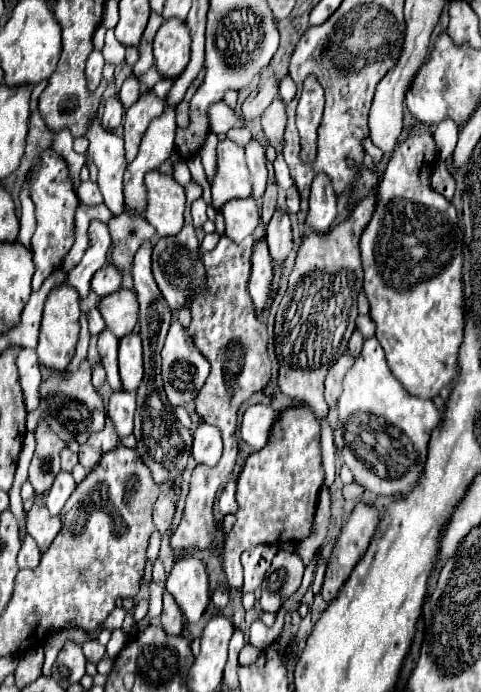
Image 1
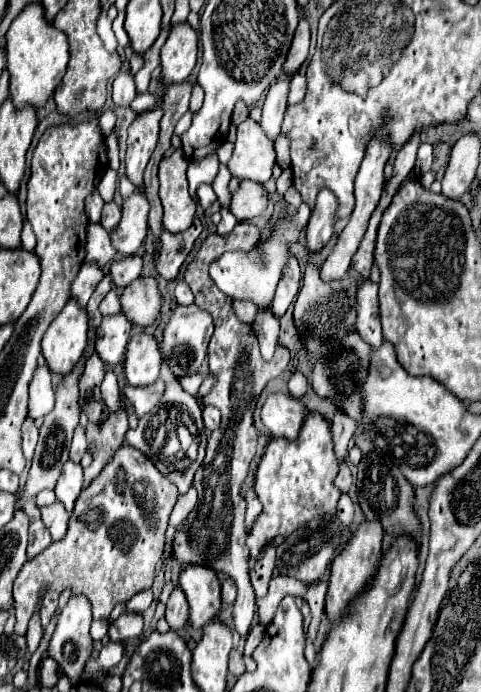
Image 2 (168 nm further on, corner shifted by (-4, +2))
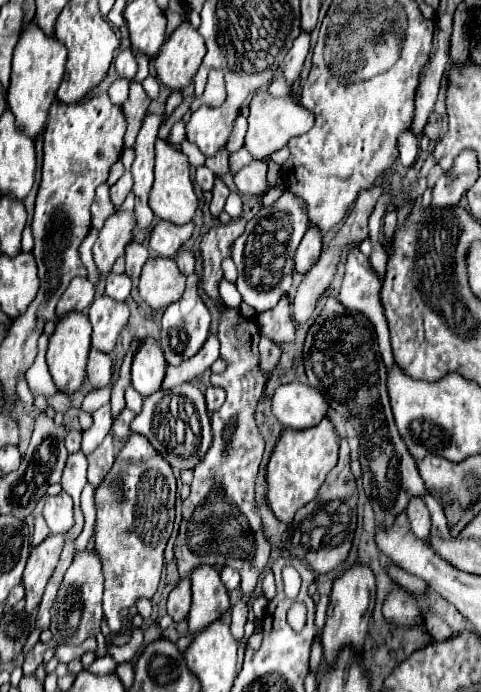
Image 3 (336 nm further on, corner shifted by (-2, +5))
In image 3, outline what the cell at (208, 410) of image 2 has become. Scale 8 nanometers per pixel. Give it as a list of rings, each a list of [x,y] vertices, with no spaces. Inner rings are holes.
[[[208,387],[206,389],[206,405],[208,405],[208,411],[214,413],[216,409],[220,409],[220,405],[224,403],[224,389],[218,389],[218,387]]]

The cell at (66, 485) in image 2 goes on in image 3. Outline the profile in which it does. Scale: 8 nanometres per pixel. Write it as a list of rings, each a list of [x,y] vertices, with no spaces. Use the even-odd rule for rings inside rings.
[[[82,451],[68,457],[60,485],[62,485],[62,491],[66,491],[74,501],[76,525],[72,529],[82,531],[84,517],[82,517],[82,511],[80,511],[80,493],[82,493],[82,487],[86,485],[86,455]]]

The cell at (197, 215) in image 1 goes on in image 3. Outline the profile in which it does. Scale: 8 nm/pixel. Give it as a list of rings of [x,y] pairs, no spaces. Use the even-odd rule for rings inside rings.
[[[198,167],[196,169],[196,183],[200,185],[202,191],[210,191],[214,185],[214,173],[208,167]]]

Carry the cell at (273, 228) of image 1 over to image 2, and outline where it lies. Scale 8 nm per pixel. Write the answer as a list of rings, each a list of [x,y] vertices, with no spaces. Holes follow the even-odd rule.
[[[292,258],[290,264],[286,266],[286,276],[280,280],[278,288],[276,288],[276,296],[274,296],[274,304],[272,304],[272,314],[276,318],[284,316],[286,310],[290,308],[290,304],[294,302],[298,290],[300,290],[300,266],[298,262]]]

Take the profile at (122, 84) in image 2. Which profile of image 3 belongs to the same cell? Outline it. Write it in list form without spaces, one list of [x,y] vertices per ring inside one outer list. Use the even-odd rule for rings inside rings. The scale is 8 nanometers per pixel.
[[[132,49],[120,51],[120,55],[116,57],[116,73],[122,79],[128,79],[128,81],[134,79],[134,75],[136,75],[136,59],[134,59]]]

